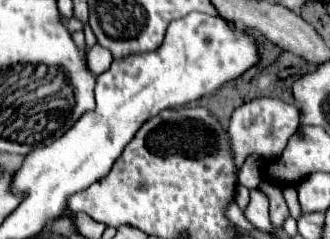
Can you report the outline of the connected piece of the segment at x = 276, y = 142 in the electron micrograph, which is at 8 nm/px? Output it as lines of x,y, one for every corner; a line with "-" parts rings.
253,99
241,107
237,107
229,119
229,137
231,137
231,149
237,167
243,165
245,157
257,153
265,159
277,159
281,155
281,149
285,149
289,137
295,133
299,125
299,109
295,105
283,103
279,99

